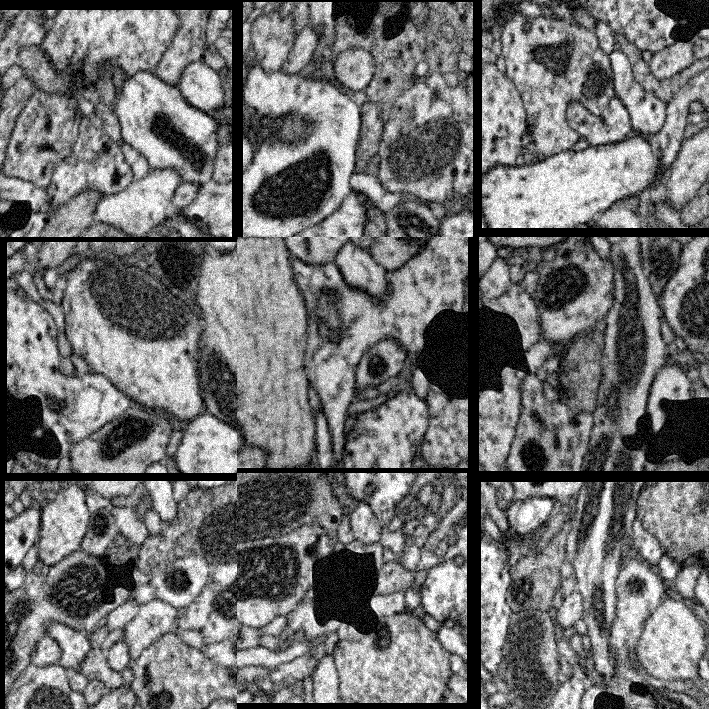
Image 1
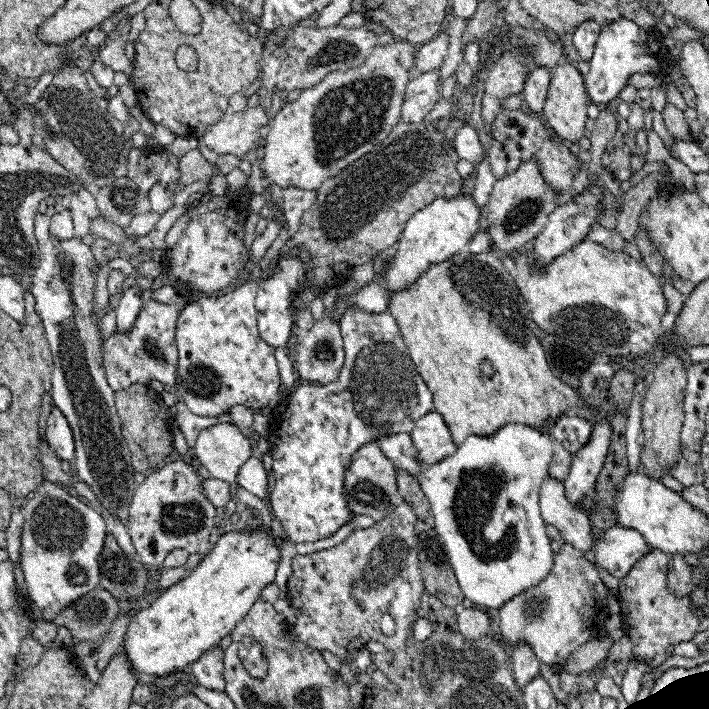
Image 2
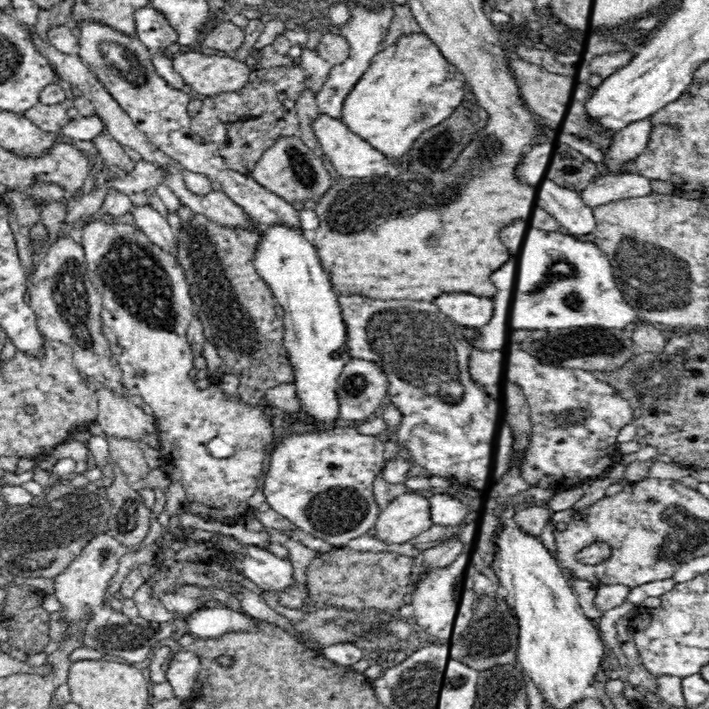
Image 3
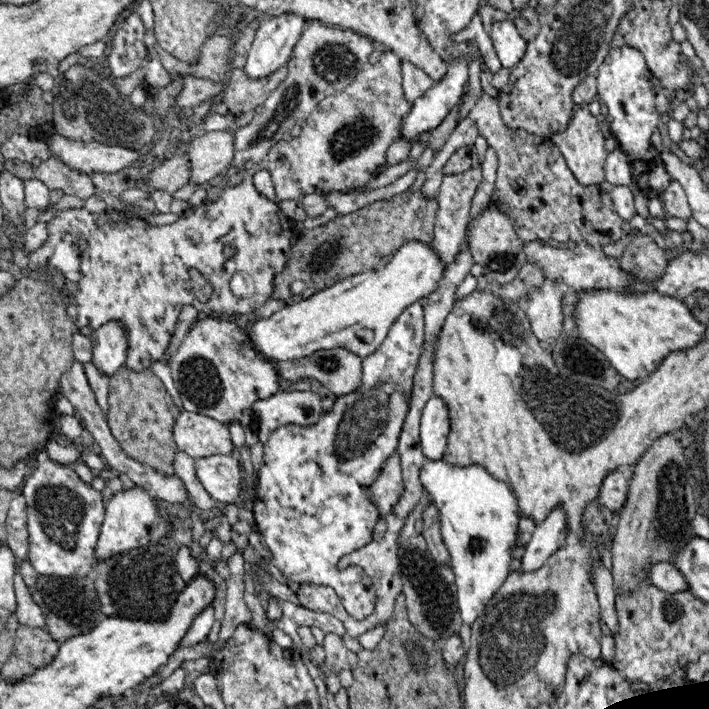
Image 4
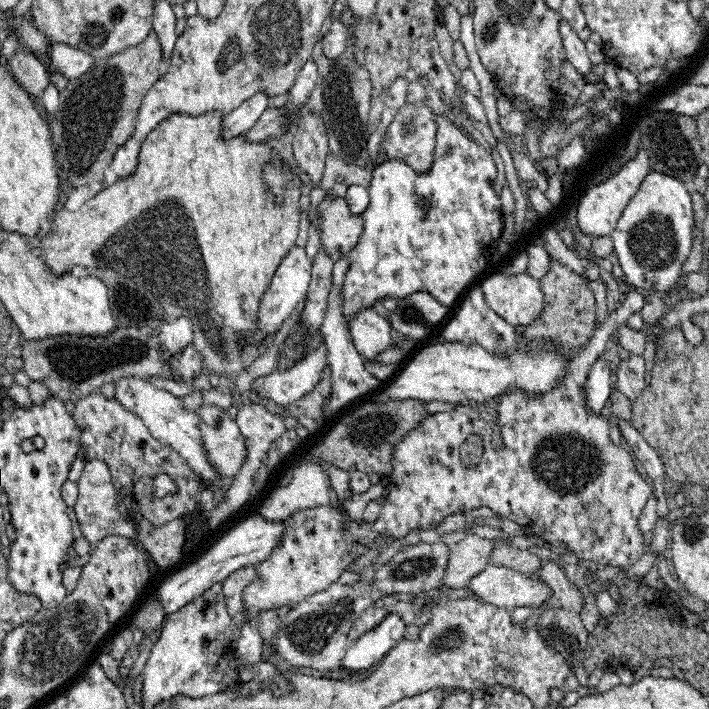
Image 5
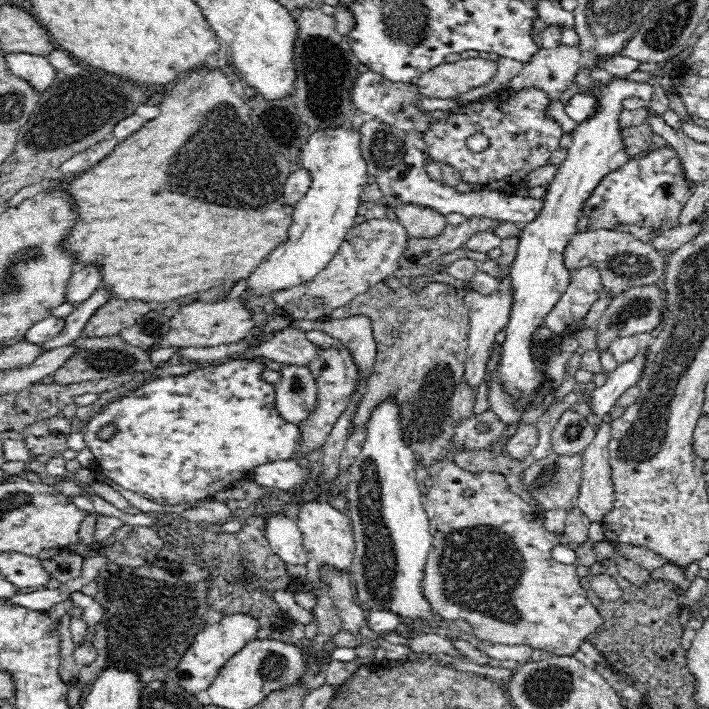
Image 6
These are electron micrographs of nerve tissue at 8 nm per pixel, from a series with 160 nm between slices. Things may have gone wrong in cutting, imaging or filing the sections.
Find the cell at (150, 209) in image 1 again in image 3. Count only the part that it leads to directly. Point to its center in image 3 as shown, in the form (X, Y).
(566, 205)

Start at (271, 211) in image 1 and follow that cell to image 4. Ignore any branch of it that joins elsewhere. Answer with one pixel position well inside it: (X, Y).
(477, 518)

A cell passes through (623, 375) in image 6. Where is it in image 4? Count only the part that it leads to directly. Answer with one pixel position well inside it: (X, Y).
(276, 37)

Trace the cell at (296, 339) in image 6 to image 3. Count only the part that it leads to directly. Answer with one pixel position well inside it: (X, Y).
(362, 387)

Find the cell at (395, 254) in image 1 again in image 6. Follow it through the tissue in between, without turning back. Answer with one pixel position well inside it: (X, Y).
(200, 324)

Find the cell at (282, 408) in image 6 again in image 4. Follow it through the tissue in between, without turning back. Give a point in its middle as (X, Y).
(259, 421)

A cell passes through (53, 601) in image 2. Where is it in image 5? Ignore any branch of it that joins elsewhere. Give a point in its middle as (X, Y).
(652, 241)

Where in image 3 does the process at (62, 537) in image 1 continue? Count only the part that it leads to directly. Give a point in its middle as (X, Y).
(211, 75)

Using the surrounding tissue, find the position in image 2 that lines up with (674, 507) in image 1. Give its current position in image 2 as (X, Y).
(12, 344)

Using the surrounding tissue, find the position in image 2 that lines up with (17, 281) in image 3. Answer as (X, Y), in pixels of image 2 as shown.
(305, 12)

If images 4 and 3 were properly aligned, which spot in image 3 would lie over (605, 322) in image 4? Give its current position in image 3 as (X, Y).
(400, 106)

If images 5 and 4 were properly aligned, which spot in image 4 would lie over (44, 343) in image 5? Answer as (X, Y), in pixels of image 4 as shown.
(666, 302)

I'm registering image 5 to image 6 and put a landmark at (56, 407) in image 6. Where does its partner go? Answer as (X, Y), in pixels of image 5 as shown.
(396, 63)

